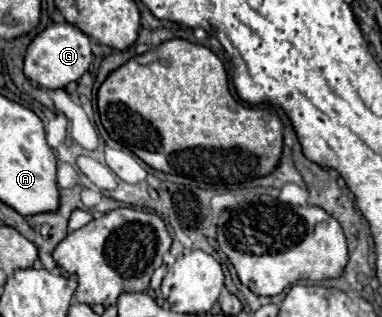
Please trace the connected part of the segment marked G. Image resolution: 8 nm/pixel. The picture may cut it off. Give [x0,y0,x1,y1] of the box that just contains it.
[25,23,91,89]

